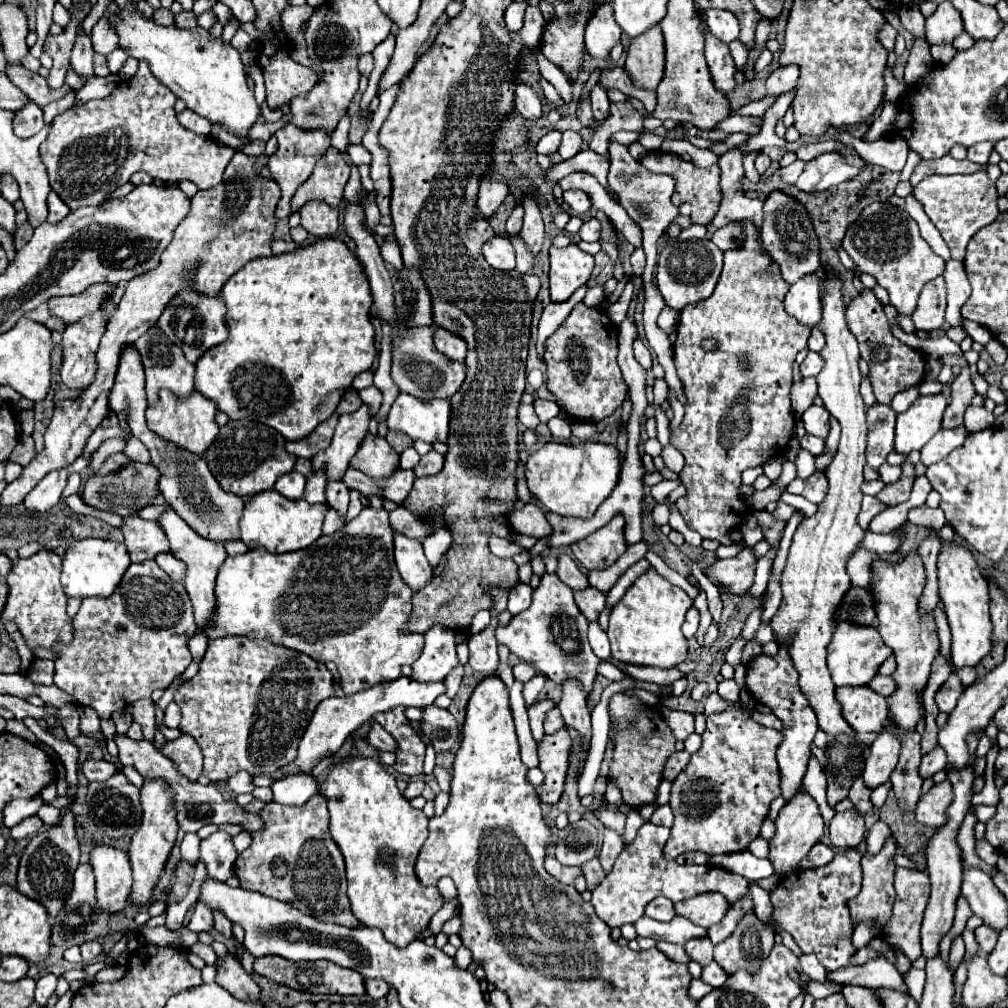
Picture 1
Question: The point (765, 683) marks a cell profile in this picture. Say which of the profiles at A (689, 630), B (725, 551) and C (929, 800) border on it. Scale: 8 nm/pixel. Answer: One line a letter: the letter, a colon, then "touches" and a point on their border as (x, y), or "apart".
A: apart
B: apart
C: apart

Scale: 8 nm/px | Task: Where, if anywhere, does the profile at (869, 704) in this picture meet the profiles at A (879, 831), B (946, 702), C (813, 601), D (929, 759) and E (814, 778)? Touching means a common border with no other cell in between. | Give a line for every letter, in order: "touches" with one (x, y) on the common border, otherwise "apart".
A: apart
B: apart
C: touches (841, 712)
D: apart
E: apart

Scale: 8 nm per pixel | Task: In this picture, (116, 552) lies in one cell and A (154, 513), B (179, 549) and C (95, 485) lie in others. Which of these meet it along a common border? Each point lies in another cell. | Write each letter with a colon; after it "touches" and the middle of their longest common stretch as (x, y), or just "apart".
A: apart
B: apart
C: apart

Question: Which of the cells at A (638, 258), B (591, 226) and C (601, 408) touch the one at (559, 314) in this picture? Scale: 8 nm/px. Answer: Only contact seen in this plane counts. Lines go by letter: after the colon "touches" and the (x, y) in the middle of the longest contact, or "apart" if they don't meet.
A: apart
B: apart
C: touches (555, 330)

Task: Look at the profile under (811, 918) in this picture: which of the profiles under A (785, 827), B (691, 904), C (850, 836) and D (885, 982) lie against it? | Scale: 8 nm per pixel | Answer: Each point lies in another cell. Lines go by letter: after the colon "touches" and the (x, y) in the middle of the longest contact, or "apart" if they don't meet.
A: touches (788, 872)
B: apart
C: touches (845, 849)
D: touches (838, 968)

